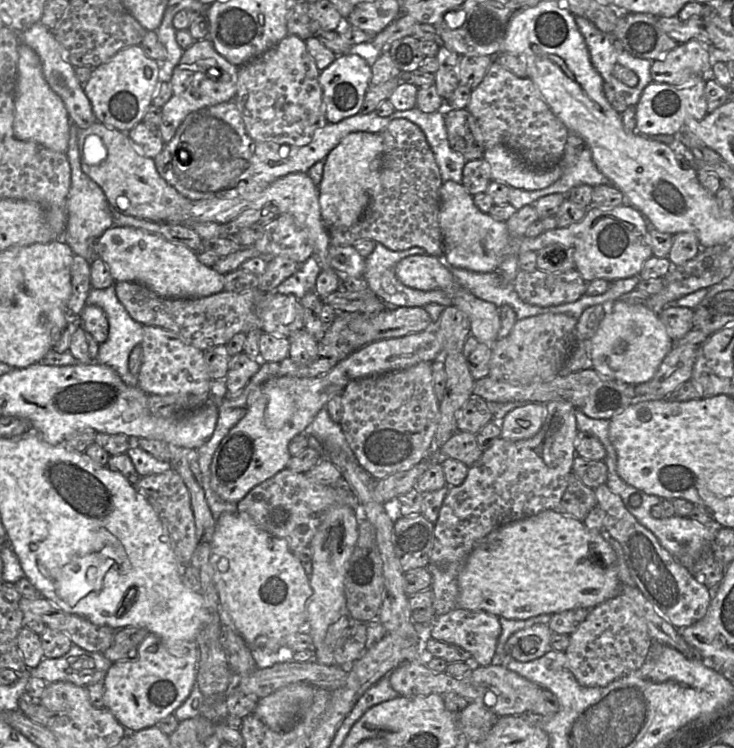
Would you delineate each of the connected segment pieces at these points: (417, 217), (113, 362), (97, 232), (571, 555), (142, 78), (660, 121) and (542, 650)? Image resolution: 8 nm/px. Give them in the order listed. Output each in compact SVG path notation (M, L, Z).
M398 118L393 120L380 135L383 137L380 193L373 198L361 219L352 227L327 228L331 245L354 246L358 240L368 239L380 243L393 251L404 251L412 247L420 247L426 251L426 255L442 257L444 254L444 242L439 224L439 191L443 180L425 134L420 127L411 121Z
M114 284L105 289L91 287L86 299L86 304L99 306L104 311L109 326L107 340L99 344L96 363L111 367L125 384L129 386L137 386L138 374L135 376L130 373L128 369L128 358L132 349L142 342L143 325L132 319L118 300Z
M70 122L70 138L66 157L71 169L71 184L67 194L68 224L63 241L68 244L75 255L82 256L91 264L93 261L89 256L89 244L94 239L98 239L103 232L111 228L114 224L110 205L103 190L81 169L77 143L78 128L76 124Z
M545 510L535 516L502 525L477 543L465 560L458 575L457 608L471 611L485 611L489 614L496 615L497 617L504 617L506 619L526 620L541 614L553 615L576 608L592 609L616 596L620 585L617 556L610 543L607 541L605 533L603 531L591 530L587 528L582 521L572 516L566 516L558 510Z
M132 45L94 68L83 88L97 121L127 133L143 120L160 83L158 63L140 45Z
M703 76L690 78L682 85L671 85L652 81L648 84L636 105L636 130L644 136L675 135L688 119L702 120L707 114Z
M536 624L513 633L505 644L505 662L529 662L551 650L552 631L548 624Z

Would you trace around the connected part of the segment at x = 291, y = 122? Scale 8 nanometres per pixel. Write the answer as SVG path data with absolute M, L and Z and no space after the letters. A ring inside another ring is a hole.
M287 34L275 46L238 67L234 101L254 140L305 146L316 130L328 123L319 83L321 71L308 53L305 41L298 36Z

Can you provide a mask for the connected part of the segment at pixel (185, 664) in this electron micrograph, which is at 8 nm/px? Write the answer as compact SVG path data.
M149 633L132 659L116 661L104 679L104 708L111 712L128 732L157 725L187 699L197 676L196 642L162 640Z

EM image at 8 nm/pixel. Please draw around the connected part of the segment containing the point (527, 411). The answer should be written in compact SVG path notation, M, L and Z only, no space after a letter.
M531 402L514 408L500 422L501 437L511 441L533 437L546 419L546 404Z

